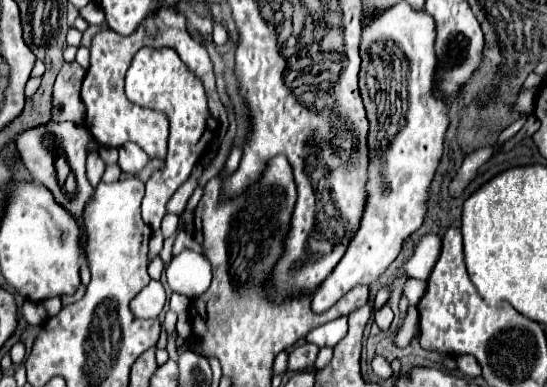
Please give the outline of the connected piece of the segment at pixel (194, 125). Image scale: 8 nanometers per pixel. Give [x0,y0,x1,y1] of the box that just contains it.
[125,48,212,236]

